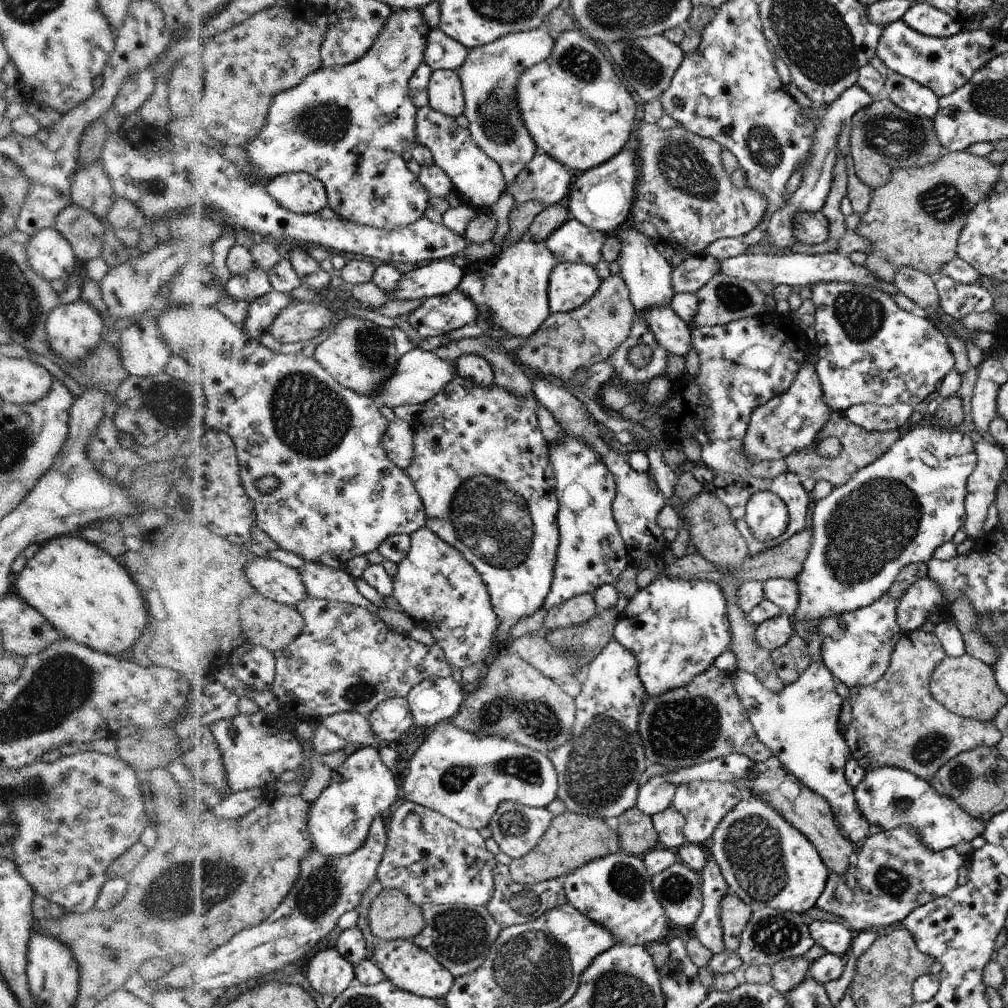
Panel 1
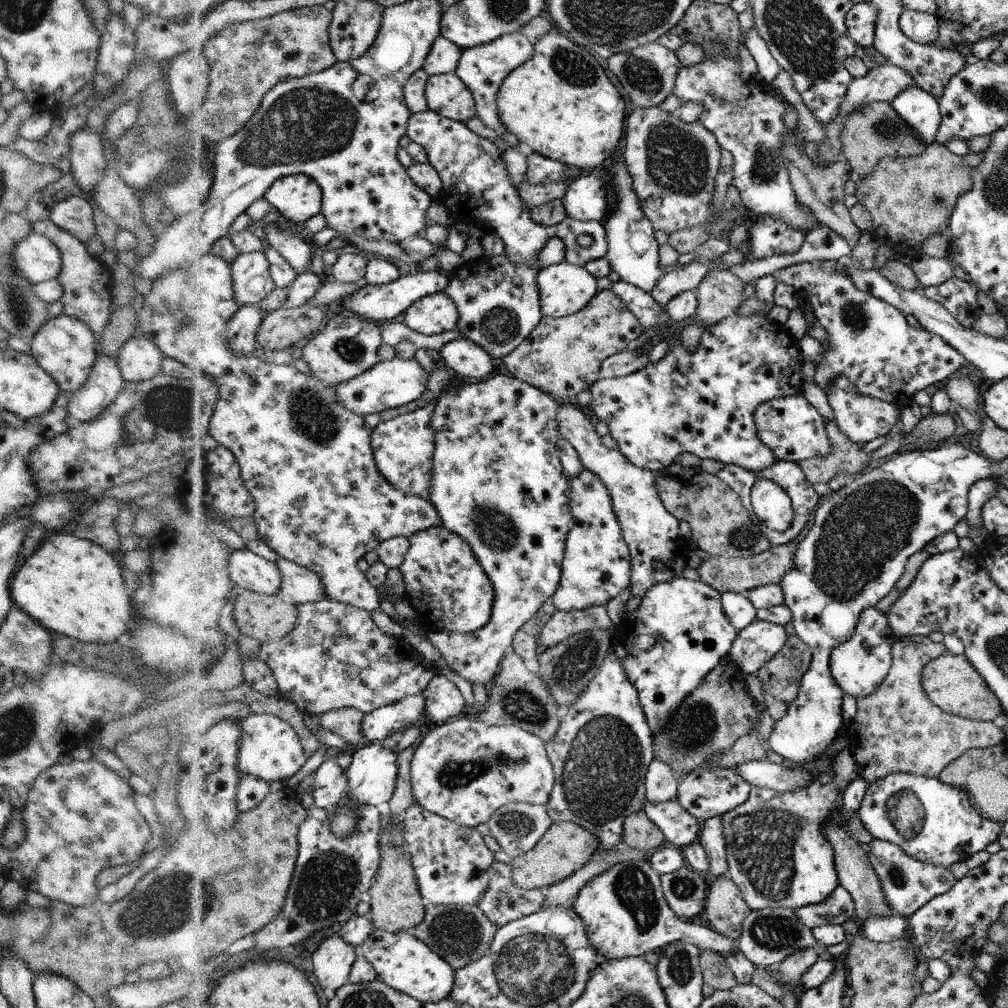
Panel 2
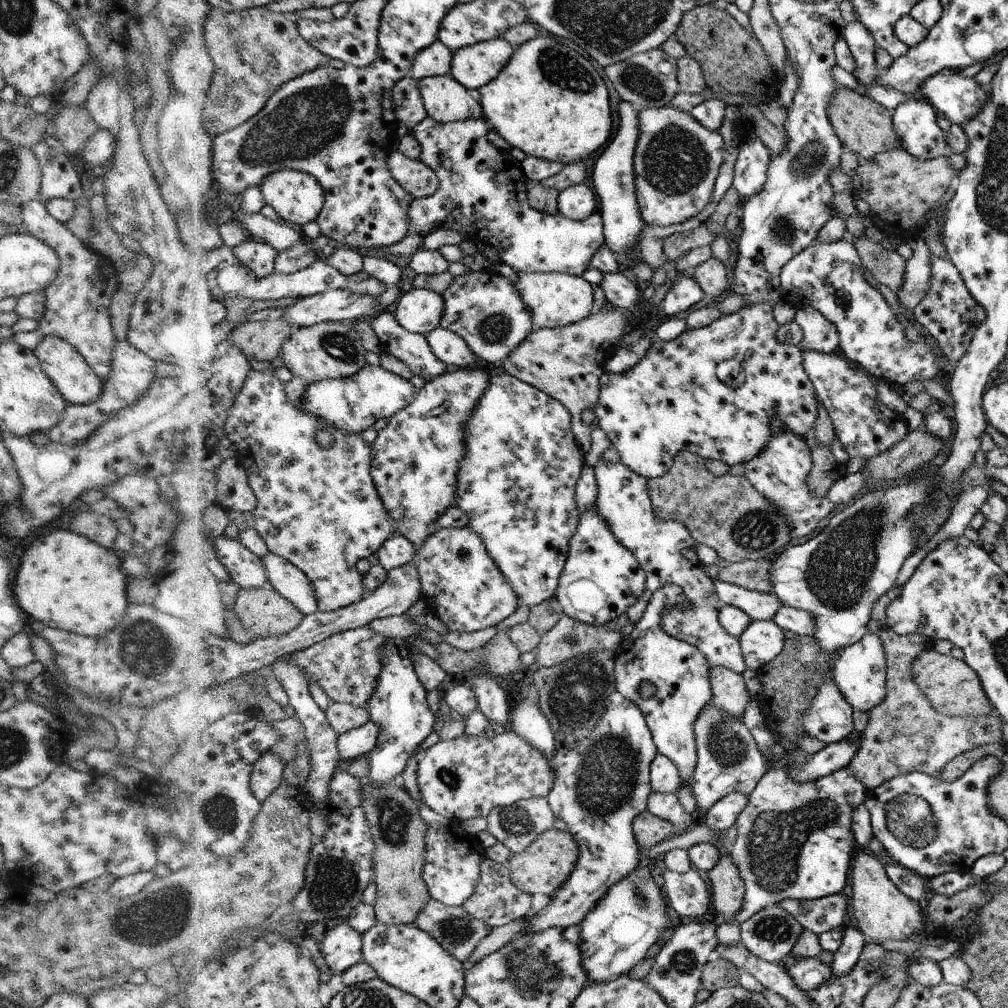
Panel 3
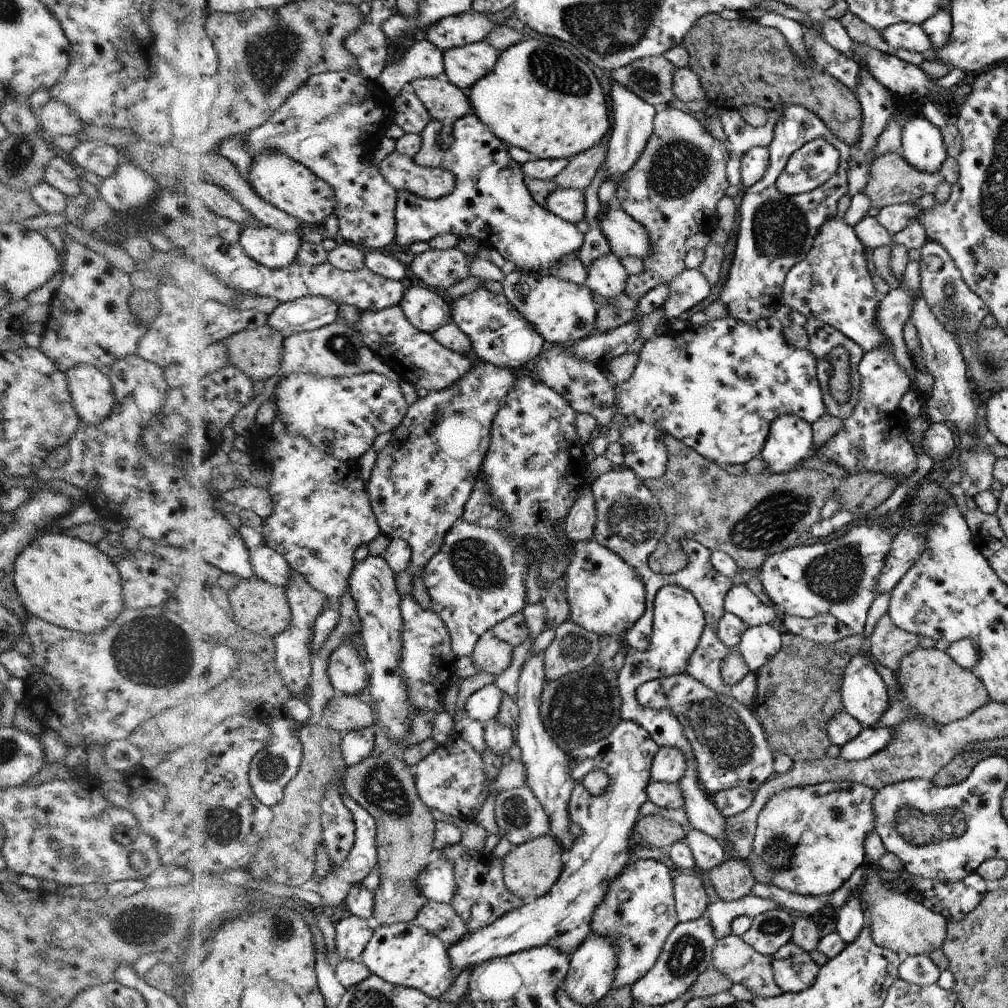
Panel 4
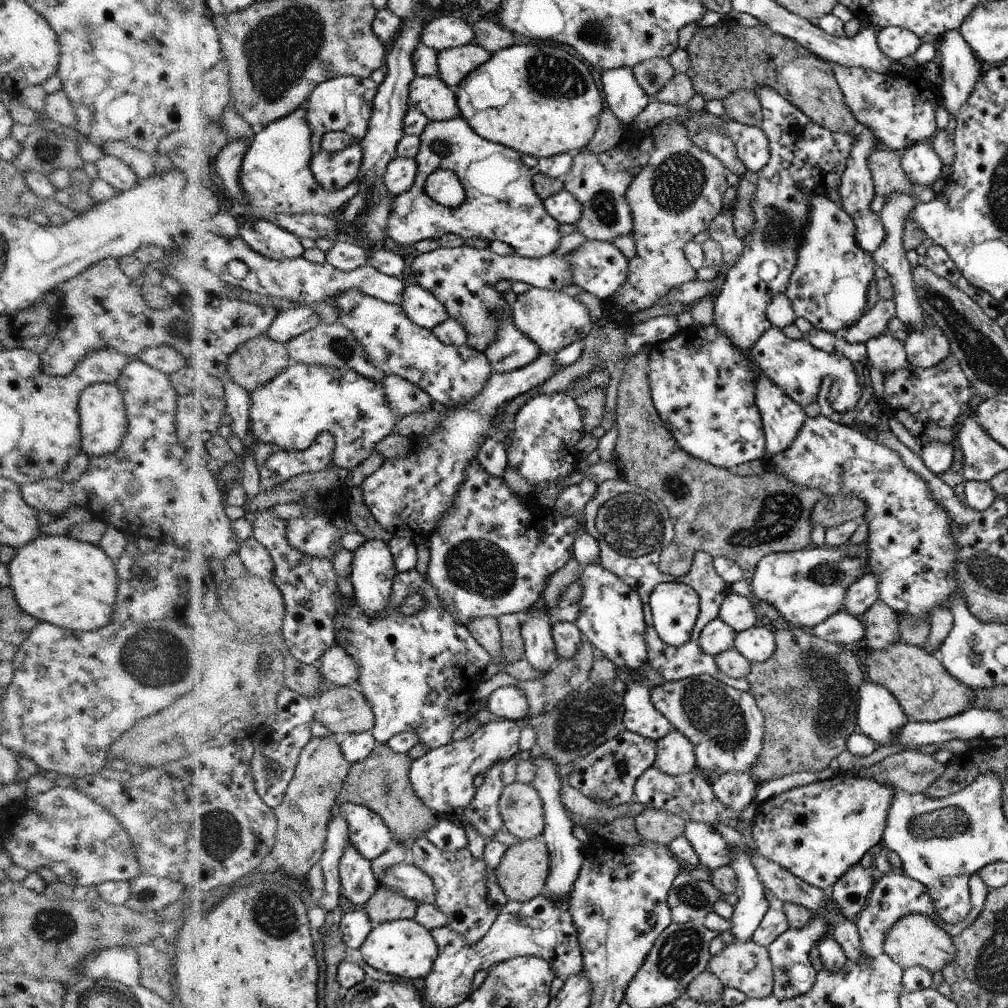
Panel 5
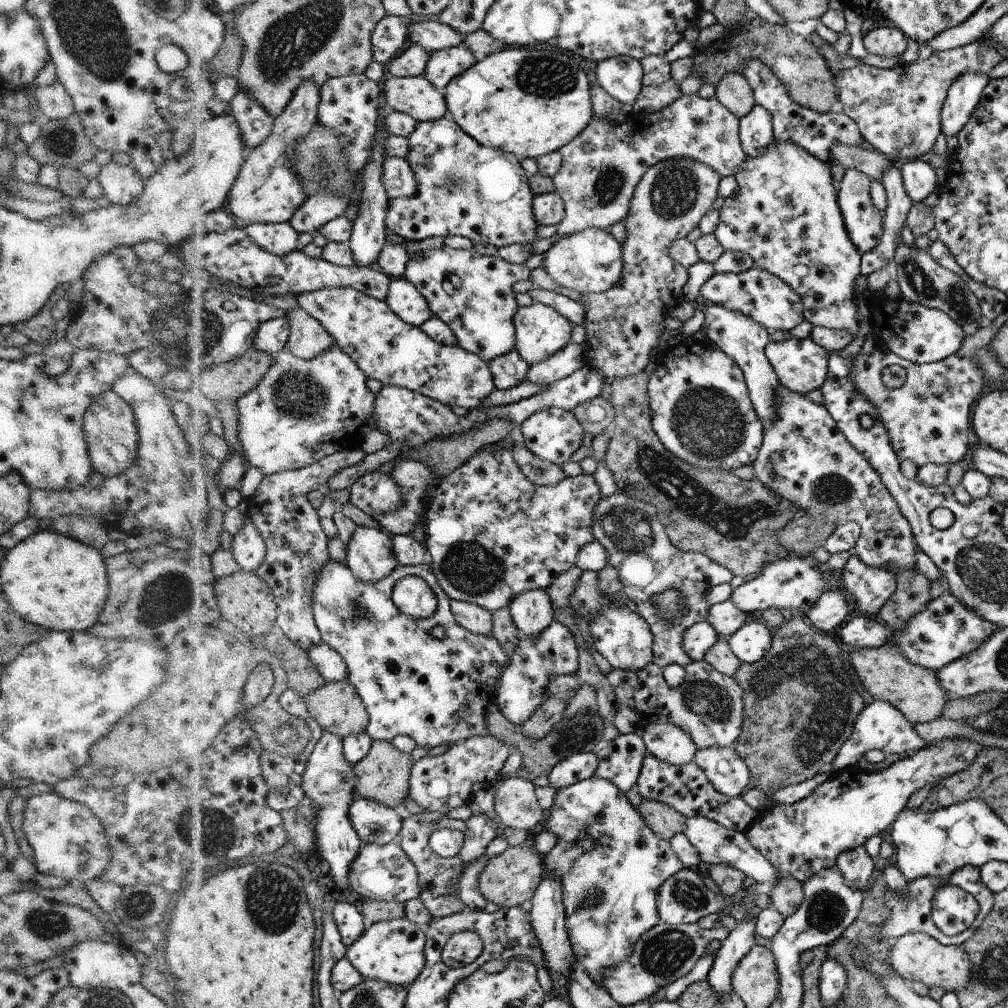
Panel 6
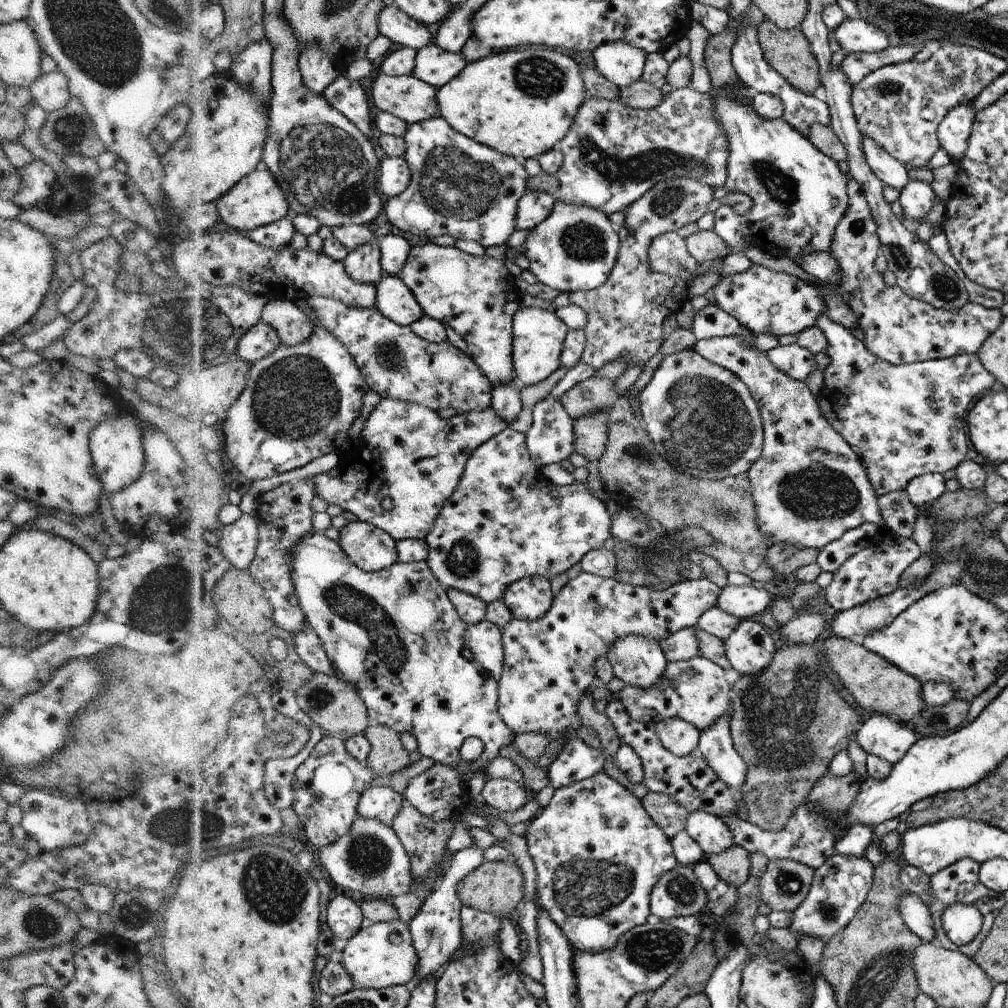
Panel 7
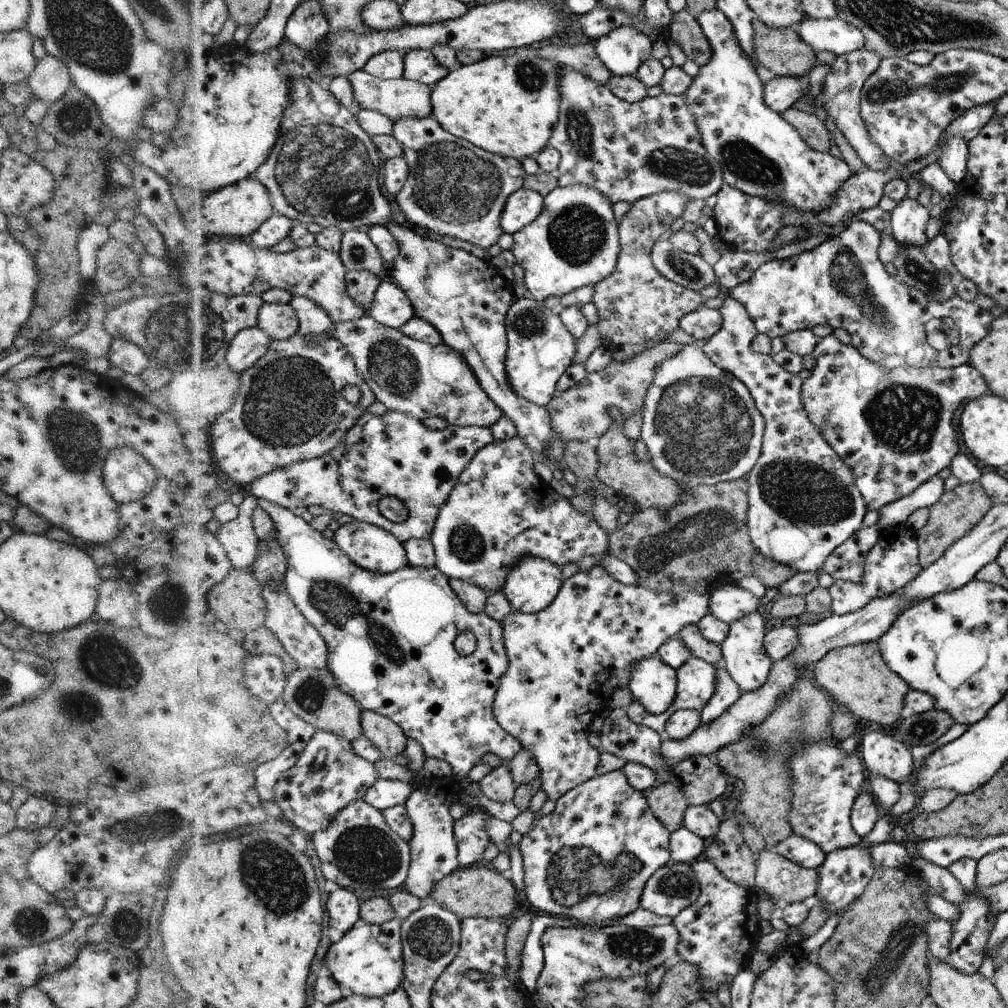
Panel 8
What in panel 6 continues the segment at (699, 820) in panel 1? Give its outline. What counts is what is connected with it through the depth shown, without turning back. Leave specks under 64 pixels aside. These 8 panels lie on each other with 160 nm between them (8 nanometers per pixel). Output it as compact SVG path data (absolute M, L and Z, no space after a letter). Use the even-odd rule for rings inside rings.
M692 661L686 666L686 678L677 687L668 686L663 668L650 662L643 670L613 670L607 675L617 705L630 706L639 718L649 723L674 724L686 731L699 750L722 747L735 748L747 720L744 690L732 677L715 670L710 663Z

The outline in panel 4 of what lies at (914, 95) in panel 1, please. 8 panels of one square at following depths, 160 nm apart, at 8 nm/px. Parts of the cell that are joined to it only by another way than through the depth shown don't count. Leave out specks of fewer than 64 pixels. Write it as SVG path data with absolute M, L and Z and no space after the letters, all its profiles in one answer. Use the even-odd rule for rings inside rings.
M923 114L901 128L900 153L910 166L925 173L944 170L944 162L948 162L947 143L941 127Z

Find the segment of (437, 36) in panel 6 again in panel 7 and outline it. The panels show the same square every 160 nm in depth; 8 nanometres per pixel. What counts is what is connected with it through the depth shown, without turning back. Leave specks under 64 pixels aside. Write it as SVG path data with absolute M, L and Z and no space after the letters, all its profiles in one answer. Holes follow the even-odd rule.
M397 4L387 6L379 20L382 35L390 37L396 47L412 47L417 51L432 42L428 26L418 22Z

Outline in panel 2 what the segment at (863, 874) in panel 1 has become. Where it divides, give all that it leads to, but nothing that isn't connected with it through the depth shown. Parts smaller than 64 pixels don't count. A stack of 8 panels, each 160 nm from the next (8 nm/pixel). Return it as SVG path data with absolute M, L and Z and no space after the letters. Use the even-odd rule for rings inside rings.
M874 838L869 844L869 850L868 858L875 868L876 876L880 878L884 898L886 898L888 906L892 908L894 915L908 919L916 913L916 910L932 901L932 898L948 893L952 886L955 886L956 878L952 876L950 868L934 866L930 862L920 862L920 860L908 856L900 846L892 844L892 842ZM839 885L823 902L796 909L795 914L810 929L826 924L842 925L855 915L855 902L850 892Z

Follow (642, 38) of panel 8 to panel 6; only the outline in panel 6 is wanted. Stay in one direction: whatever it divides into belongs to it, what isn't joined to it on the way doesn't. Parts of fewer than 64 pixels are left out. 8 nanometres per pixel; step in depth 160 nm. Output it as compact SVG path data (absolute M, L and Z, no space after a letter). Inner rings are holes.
M606 58L596 68L597 83L618 102L633 105L643 89L643 66L639 60Z

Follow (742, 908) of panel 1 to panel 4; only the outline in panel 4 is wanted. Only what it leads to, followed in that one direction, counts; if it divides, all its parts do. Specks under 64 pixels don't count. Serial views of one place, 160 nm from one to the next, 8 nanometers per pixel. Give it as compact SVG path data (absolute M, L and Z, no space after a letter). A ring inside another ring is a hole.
M728 858L706 874L722 900L738 900L748 896L756 880L746 860Z

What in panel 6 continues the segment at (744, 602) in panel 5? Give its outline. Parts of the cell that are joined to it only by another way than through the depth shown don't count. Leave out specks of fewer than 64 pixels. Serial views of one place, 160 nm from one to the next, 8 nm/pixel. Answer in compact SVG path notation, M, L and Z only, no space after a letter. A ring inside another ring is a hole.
M726 600L722 603L713 605L707 620L714 630L724 638L730 638L742 626L746 625L748 614L740 610L732 600Z

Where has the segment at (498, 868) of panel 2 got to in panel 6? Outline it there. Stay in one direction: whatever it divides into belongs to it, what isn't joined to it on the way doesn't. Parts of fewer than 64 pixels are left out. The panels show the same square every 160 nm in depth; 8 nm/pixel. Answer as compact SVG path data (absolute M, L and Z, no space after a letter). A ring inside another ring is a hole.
M423 810L418 815L404 817L404 828L402 830L399 843L406 850L412 861L419 867L420 880L422 880L422 898L428 909L434 914L436 919L452 916L460 910L466 908L466 904L460 900L459 886L456 882L461 879L464 870L464 862L459 855L456 857L443 858L432 848L431 839L434 832L423 825L426 821L442 818L439 811ZM462 930L452 936L443 950L443 960L451 969L474 962L482 953L483 943L474 930Z

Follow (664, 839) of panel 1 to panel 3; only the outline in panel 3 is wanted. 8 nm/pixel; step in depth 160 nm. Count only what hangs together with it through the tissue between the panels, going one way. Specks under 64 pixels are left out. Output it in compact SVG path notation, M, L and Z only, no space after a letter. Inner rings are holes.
M652 792L651 797L648 798L648 812L654 814L656 818L670 822L677 832L682 833L686 832L695 819L694 814L684 810L675 793Z

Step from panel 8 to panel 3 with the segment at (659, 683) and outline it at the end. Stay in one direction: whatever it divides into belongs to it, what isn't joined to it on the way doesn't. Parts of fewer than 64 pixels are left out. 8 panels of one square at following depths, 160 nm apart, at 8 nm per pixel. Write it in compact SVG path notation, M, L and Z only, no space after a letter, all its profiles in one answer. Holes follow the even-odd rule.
M596 506L579 515L579 527L571 539L570 555L556 588L555 598L565 615L583 624L611 624L639 601L647 583L646 574L630 550L616 539L606 518Z

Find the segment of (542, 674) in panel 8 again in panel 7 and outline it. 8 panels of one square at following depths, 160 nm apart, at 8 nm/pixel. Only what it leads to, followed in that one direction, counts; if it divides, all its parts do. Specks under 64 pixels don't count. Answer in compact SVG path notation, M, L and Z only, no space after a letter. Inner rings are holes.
M582 572L570 579L554 597L550 610L533 621L512 619L504 628L503 653L504 668L498 680L498 712L508 727L520 733L542 733L549 740L564 740L562 749L547 769L549 784L555 789L594 777L604 768L602 750L588 746L578 735L581 720L578 703L582 697L591 696L595 682L594 664L600 656L608 658L611 646L628 635L640 635L647 639L662 642L680 629L698 625L699 618L715 606L722 589L706 576L697 580L682 579L665 589L643 587L622 583L616 578L600 577Z

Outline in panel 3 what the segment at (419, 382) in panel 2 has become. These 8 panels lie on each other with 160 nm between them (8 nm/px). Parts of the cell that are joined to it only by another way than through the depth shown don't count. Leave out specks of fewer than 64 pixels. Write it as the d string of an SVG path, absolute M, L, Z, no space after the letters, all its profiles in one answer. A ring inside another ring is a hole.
M370 364L356 376L310 384L304 394L302 405L308 412L312 412L314 417L342 430L346 435L362 434L368 428L376 426L378 420L391 420L398 412L414 404L418 398L416 393L419 392L410 380L405 380L383 366Z

